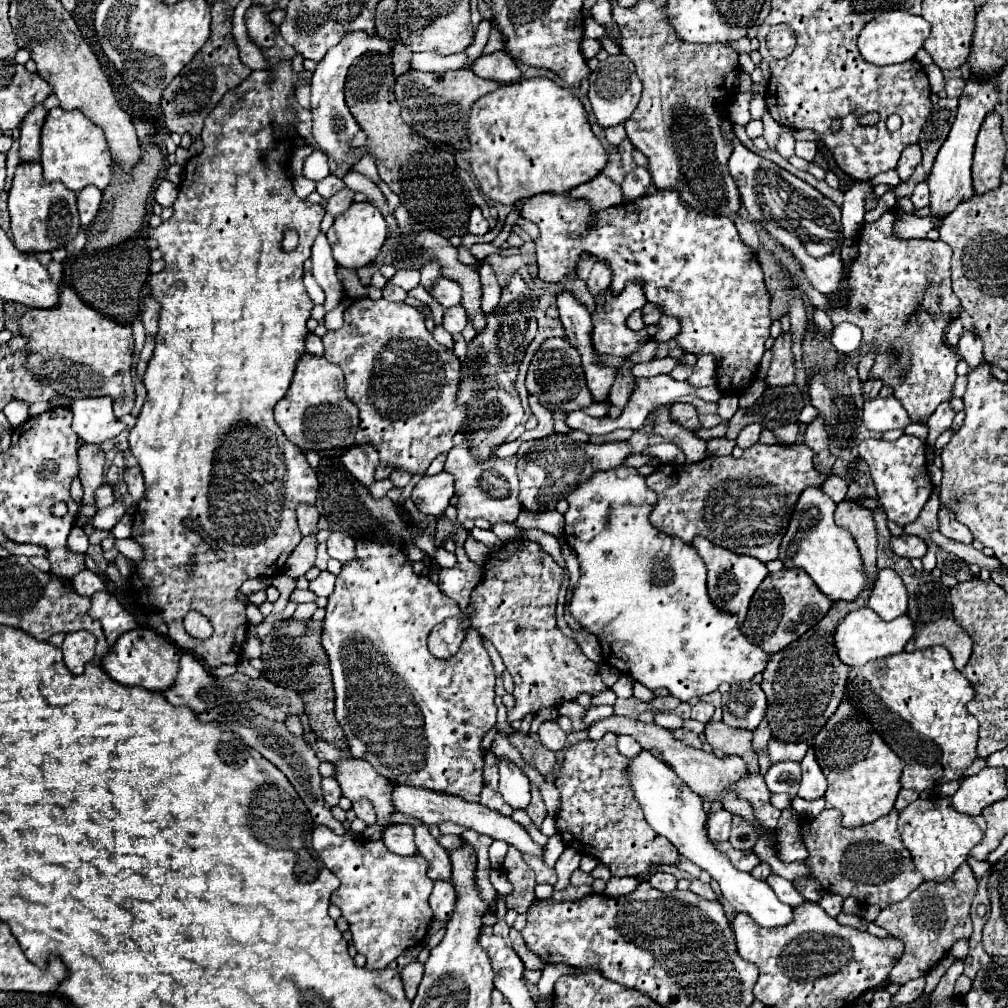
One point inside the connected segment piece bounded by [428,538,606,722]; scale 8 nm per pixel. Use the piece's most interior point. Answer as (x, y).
(514, 603)

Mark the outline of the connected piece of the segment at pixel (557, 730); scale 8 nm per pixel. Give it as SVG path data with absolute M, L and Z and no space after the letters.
M544 722L538 730L538 736L542 740L542 744L552 750L552 752L558 752L564 748L564 742L566 742L566 732L556 724L556 722Z

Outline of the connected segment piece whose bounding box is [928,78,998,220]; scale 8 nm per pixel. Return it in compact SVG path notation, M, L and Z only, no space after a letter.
M970 78L962 90L960 96L960 106L956 114L956 122L942 144L936 162L928 174L928 188L930 188L930 216L936 216L938 220L946 218L960 202L966 202L974 196L972 188L972 176L970 176L970 166L972 166L972 154L974 154L974 142L978 136L978 130L986 118L988 112L994 110L998 102L998 92L996 92L996 80L976 80Z

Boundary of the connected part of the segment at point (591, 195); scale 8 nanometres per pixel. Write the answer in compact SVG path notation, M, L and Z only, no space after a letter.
M598 174L594 180L574 188L568 192L568 196L578 196L578 198L588 198L592 208L608 208L624 202L624 194L620 184L612 182L608 176Z

